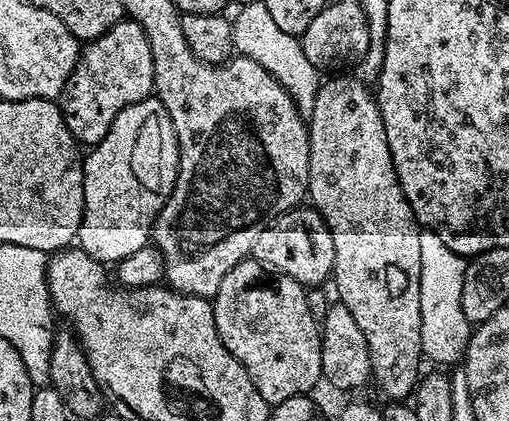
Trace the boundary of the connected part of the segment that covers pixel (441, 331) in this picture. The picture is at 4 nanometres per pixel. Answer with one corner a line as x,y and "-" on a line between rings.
422,230
419,237
419,317
421,318
421,353
433,365
460,364
469,344
471,324
463,313
463,283
466,256
447,249
433,231

